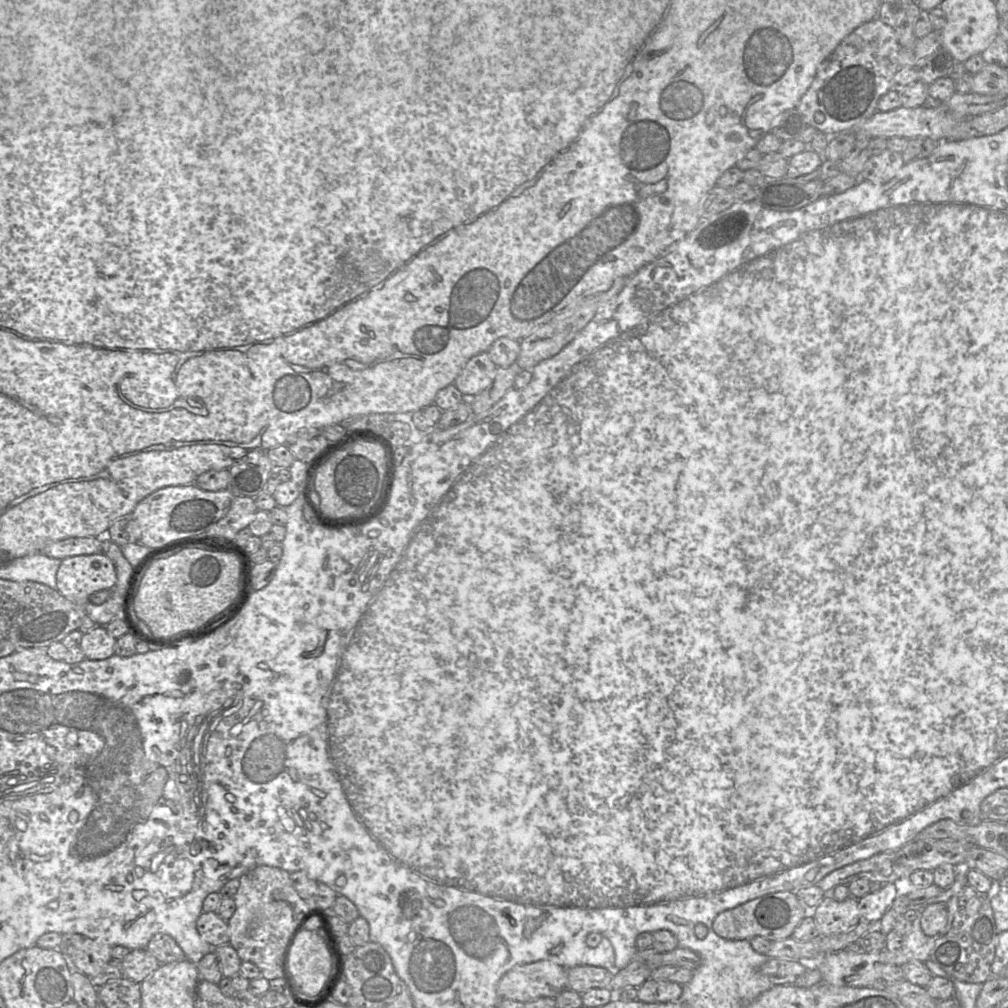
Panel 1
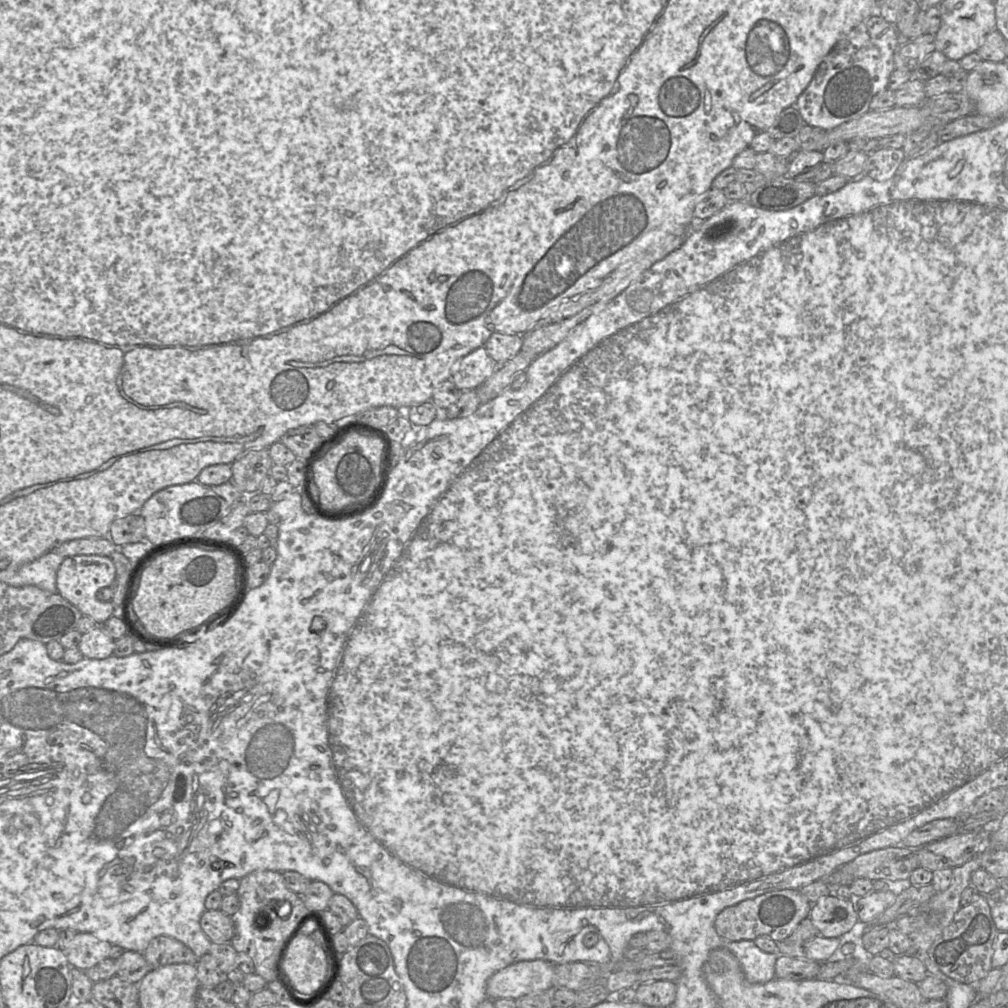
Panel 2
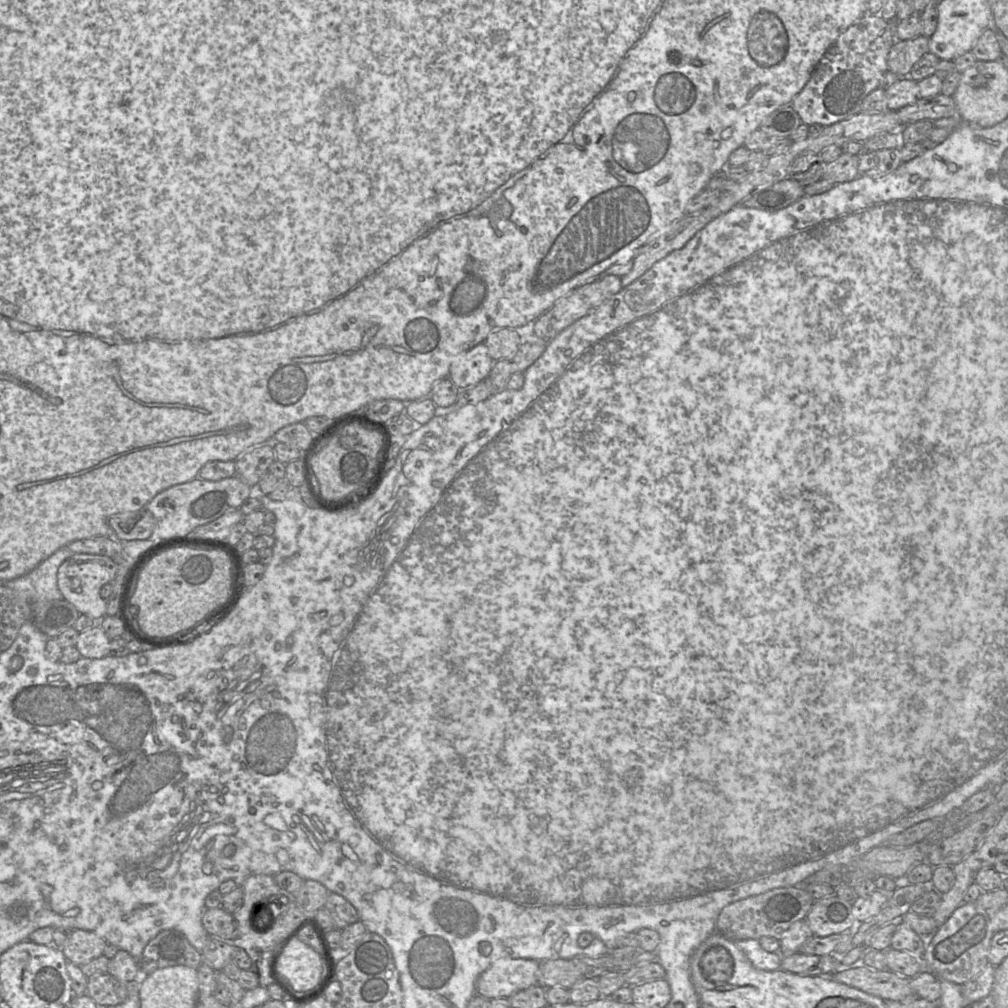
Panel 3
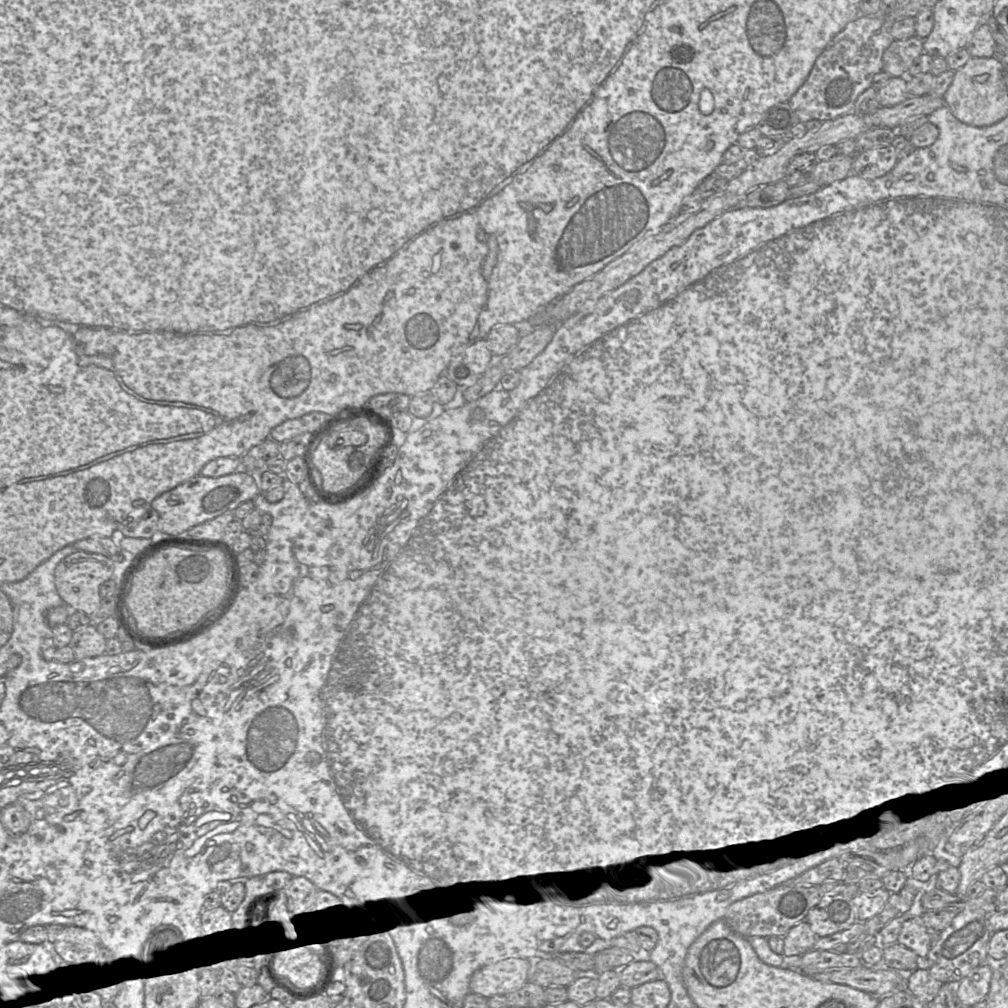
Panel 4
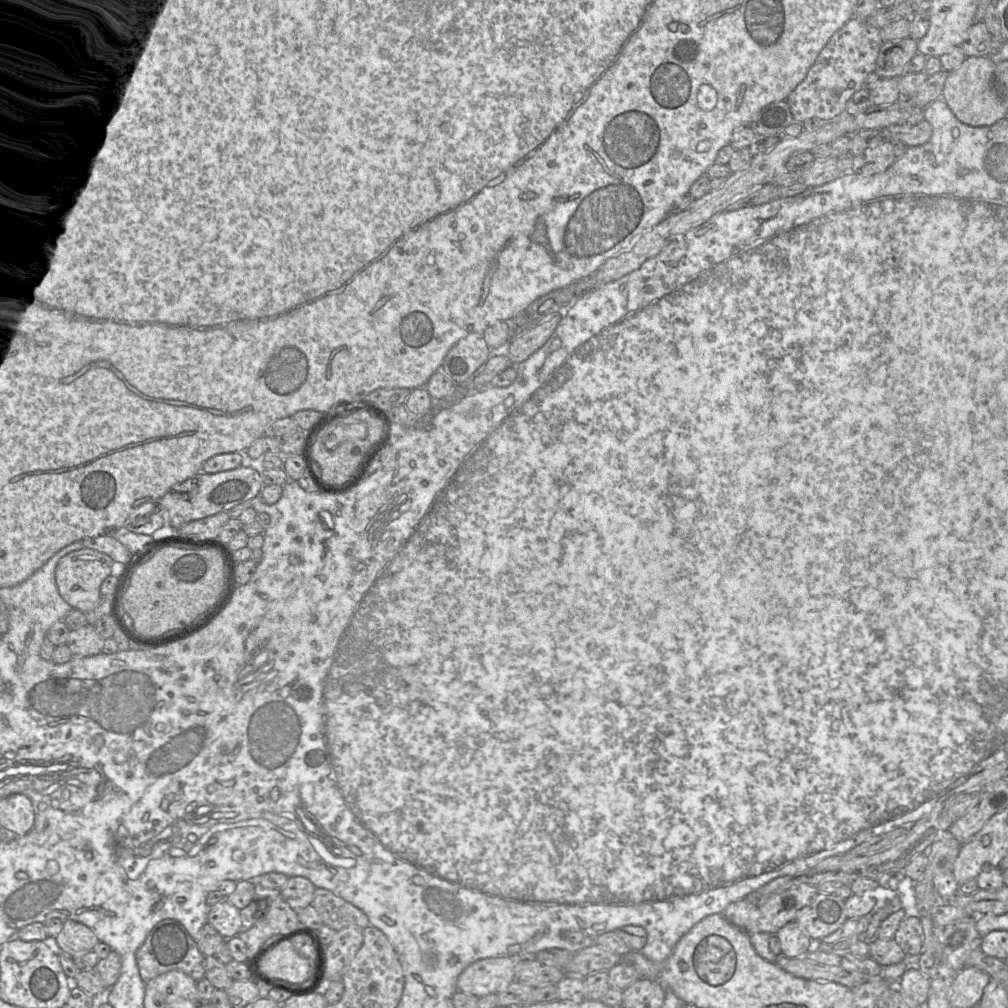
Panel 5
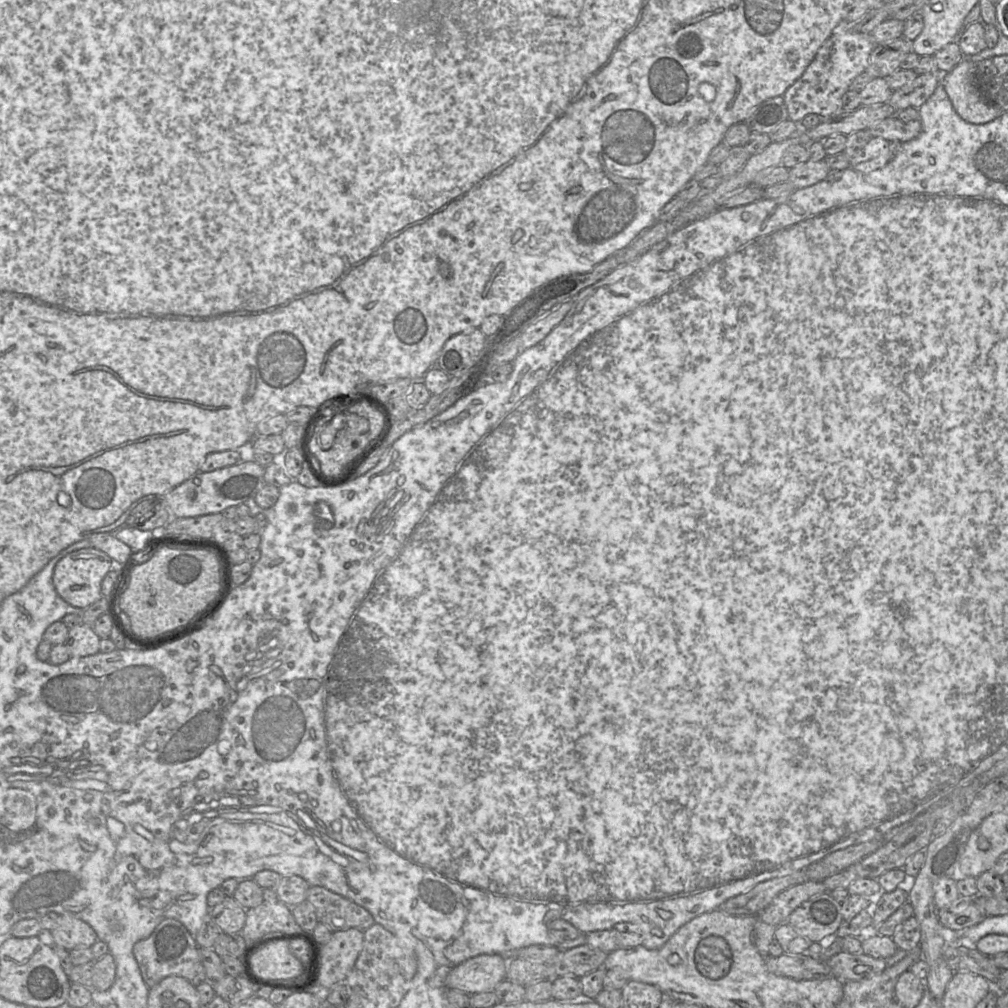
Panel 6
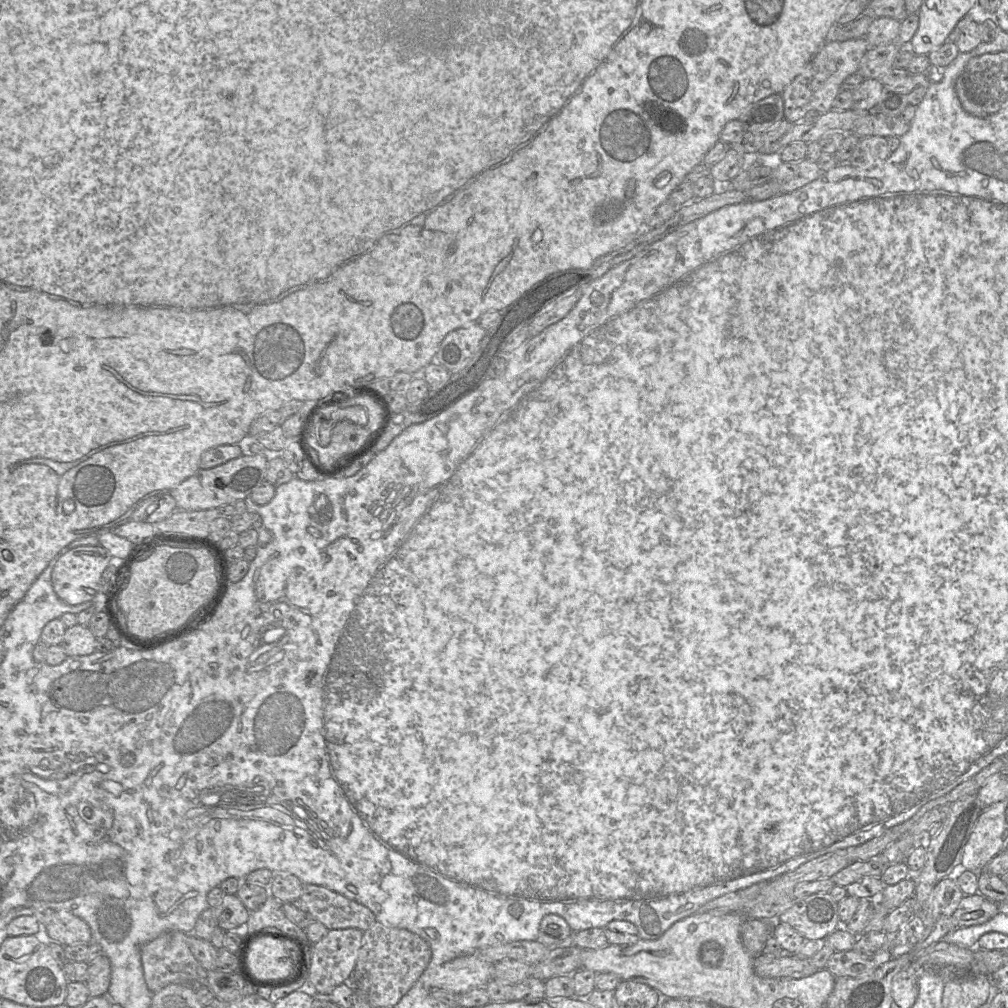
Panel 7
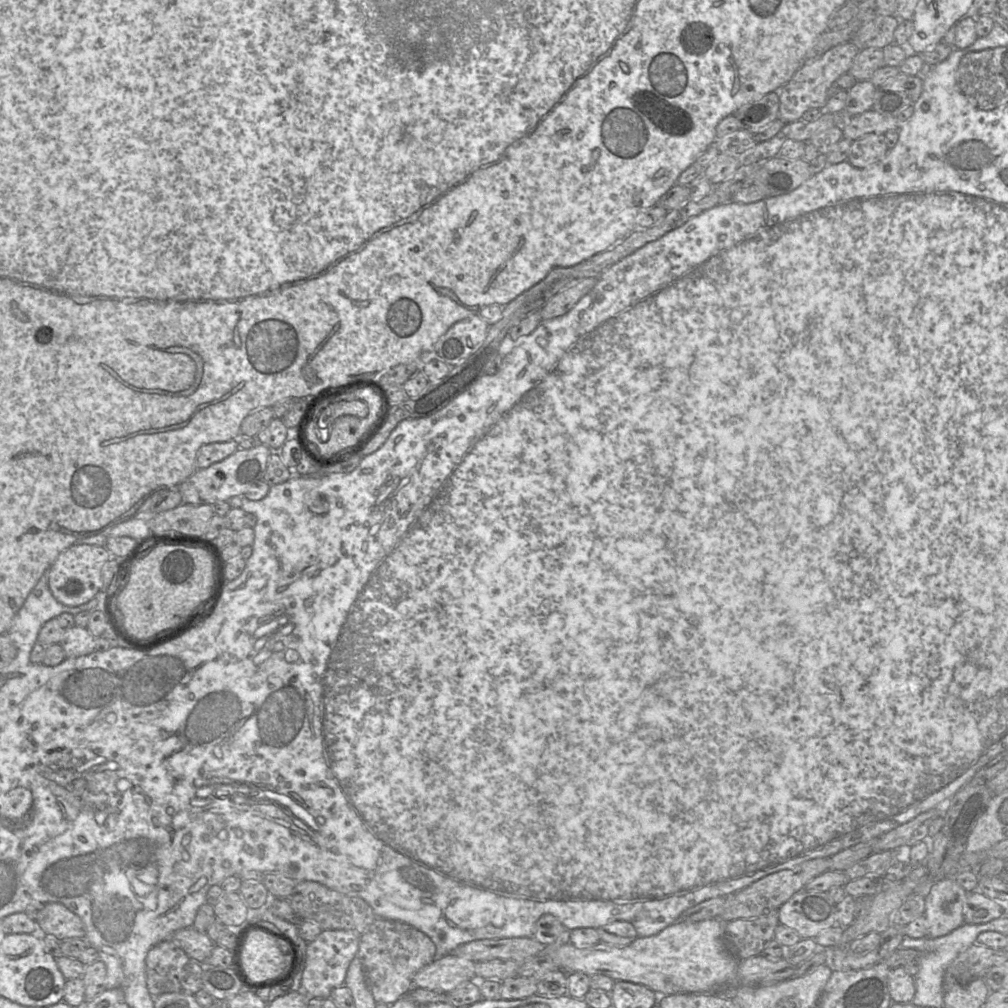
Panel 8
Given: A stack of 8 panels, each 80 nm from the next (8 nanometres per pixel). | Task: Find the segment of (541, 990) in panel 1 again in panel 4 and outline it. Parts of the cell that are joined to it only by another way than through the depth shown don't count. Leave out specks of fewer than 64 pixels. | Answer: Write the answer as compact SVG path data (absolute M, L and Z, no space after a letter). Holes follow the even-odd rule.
M507 958L482 966L470 978L470 992L490 998L516 991L528 981L530 966L531 961L522 958Z

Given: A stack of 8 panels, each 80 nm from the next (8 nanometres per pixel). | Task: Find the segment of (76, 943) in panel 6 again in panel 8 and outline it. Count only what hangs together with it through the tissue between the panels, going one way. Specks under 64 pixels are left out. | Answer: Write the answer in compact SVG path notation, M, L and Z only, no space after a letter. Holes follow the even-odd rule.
M46 903L36 921L37 929L58 940L85 937L80 917L60 903Z

